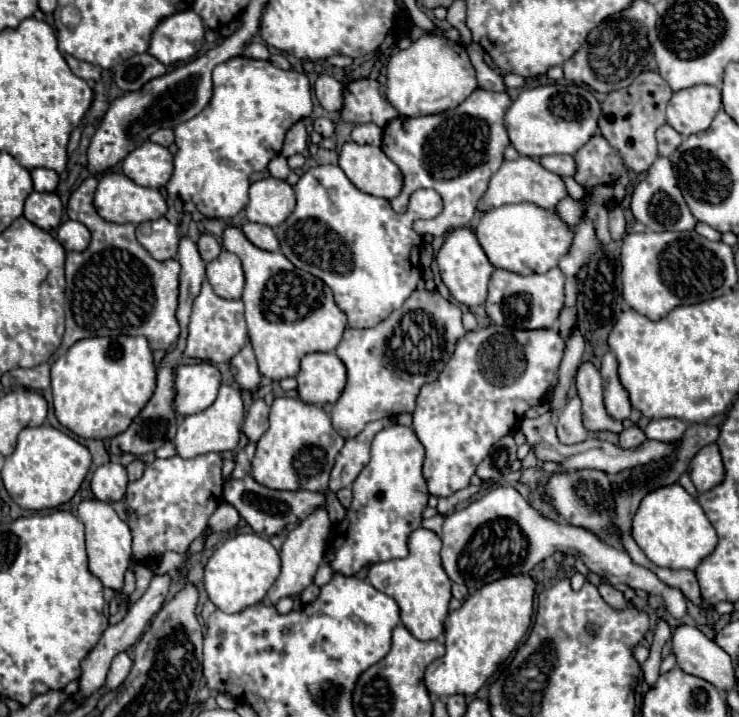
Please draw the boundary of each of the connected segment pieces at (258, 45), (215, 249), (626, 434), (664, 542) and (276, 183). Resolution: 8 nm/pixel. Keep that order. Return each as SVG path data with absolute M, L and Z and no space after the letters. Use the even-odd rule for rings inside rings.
M248 42L244 46L244 56L246 58L256 58L256 60L268 60L270 52L268 52L268 46L262 44L262 42Z
M202 234L202 236L200 236L200 240L198 240L198 250L200 250L200 256L202 256L204 262L214 260L214 258L222 252L218 240L216 240L212 234Z
M630 426L630 428L624 428L620 432L620 446L622 448L636 448L644 440L646 440L646 436L638 426Z
M672 484L672 488L658 488L642 500L634 516L632 536L652 564L670 570L694 570L718 544L716 530L706 518L702 506L680 484Z
M264 178L250 186L250 200L246 206L246 218L256 224L278 226L294 210L294 190L286 180Z

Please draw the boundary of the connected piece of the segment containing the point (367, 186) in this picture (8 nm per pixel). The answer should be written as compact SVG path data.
M348 142L340 152L340 168L352 184L366 194L392 200L402 190L400 168L382 152L382 148Z

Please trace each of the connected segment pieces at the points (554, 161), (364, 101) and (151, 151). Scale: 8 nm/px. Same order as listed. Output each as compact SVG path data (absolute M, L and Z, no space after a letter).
M544 156L540 158L540 164L544 164L544 168L548 168L550 172L556 172L558 176L576 176L574 156Z
M360 78L344 88L344 106L340 110L340 118L352 124L374 122L384 128L390 120L398 116L396 108L384 98L380 82L370 78Z
M146 140L122 160L122 170L136 184L162 188L172 176L172 154L168 148Z

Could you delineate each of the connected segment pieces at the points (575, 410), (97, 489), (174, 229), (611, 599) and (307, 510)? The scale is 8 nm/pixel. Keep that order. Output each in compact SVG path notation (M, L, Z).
M578 396L568 400L566 406L558 412L556 430L558 430L558 438L562 444L576 444L588 438L588 430L582 424L582 410L580 410Z
M108 462L94 470L90 488L98 500L118 502L124 498L128 486L128 472L122 464Z
M166 218L138 224L136 238L150 252L152 258L156 258L156 260L176 258L180 234L178 234L178 226L168 222Z
M600 582L598 590L600 590L600 594L604 596L604 600L606 600L608 604L612 604L614 608L624 608L624 606L626 606L626 602L624 602L624 594L622 594L620 590L616 590L612 584L608 584L608 582Z
M246 474L244 478L228 482L224 486L224 500L228 504L232 504L238 510L238 514L252 526L252 530L262 534L262 536L280 534L288 524L308 518L312 512L316 512L318 508L322 508L326 504L324 502L326 496L322 492L310 492L310 490L278 492L278 490L272 490L272 488L258 484L250 474Z

